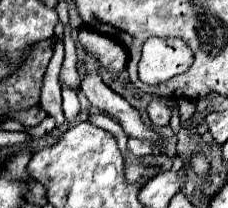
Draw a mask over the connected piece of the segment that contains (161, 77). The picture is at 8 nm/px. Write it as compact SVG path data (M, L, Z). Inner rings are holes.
M152 37L142 47L142 59L138 63L138 75L140 75L140 81L144 81L148 85L158 85L158 83L168 81L176 73L184 73L190 65L192 65L192 51L188 49L188 45L182 39Z

